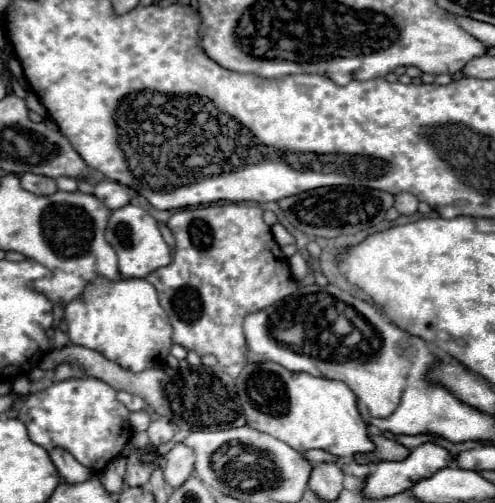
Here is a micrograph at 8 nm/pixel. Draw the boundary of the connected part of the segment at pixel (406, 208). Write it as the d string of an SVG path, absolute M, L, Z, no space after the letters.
M398 193L394 207L398 209L400 215L414 215L414 213L418 213L418 203L420 201L414 195L410 195L410 193Z

